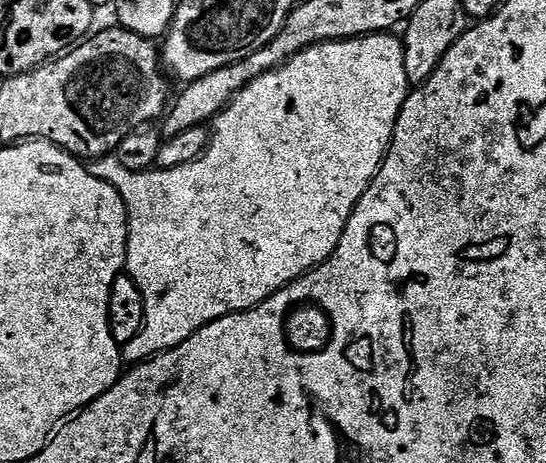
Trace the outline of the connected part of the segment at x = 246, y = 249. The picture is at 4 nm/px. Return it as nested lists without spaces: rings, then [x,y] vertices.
[[[382,33],[364,35],[363,38],[343,39],[339,42],[319,43],[313,47],[306,48],[299,55],[293,56],[282,66],[276,67],[275,70],[265,72],[263,76],[257,77],[252,83],[248,84],[237,96],[228,104],[226,108],[213,120],[213,126],[209,131],[209,142],[207,152],[205,152],[197,161],[193,161],[189,165],[181,165],[174,167],[168,171],[159,171],[152,173],[122,173],[117,177],[114,176],[113,182],[118,191],[123,193],[123,204],[127,206],[127,261],[125,271],[130,276],[135,287],[140,290],[144,305],[144,323],[140,332],[128,344],[121,347],[123,353],[124,364],[134,365],[136,363],[145,363],[148,359],[163,354],[165,351],[171,351],[175,347],[179,347],[185,341],[189,341],[189,337],[193,337],[193,333],[197,333],[205,325],[209,325],[213,321],[217,321],[226,315],[235,315],[238,311],[251,311],[259,303],[265,302],[269,297],[273,297],[281,290],[282,287],[288,287],[291,283],[296,283],[302,275],[320,267],[325,260],[331,257],[331,254],[337,249],[337,245],[341,241],[341,237],[345,233],[345,225],[349,221],[349,217],[355,211],[355,207],[361,201],[361,197],[369,189],[369,185],[377,177],[377,173],[381,169],[383,159],[387,155],[387,151],[391,148],[391,138],[395,136],[395,126],[397,125],[397,117],[401,113],[401,109],[405,105],[409,94],[409,84],[407,74],[405,73],[405,53],[403,52],[403,40],[395,33]]]

